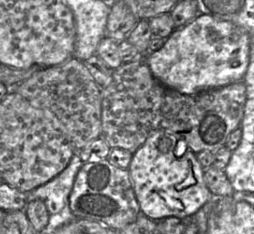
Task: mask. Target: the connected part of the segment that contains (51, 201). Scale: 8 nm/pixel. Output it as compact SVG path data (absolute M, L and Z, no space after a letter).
M78 154L71 158L67 167L47 183L26 192L26 202L41 200L45 203L50 216L60 215L62 211L69 211L69 195L74 181L83 162Z

